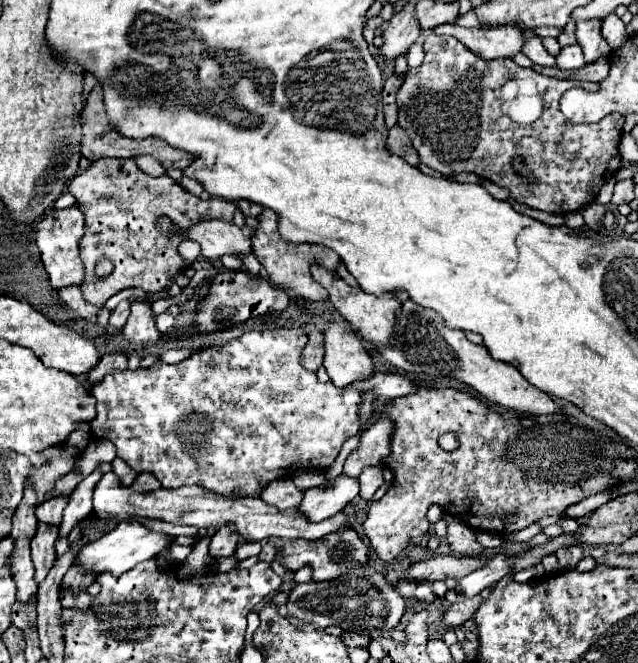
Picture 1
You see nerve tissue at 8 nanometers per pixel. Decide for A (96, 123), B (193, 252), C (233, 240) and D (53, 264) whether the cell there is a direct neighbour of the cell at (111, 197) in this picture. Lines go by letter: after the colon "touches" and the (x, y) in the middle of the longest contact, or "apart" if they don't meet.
A: touches (113, 157)
B: touches (180, 253)
C: touches (203, 221)
D: touches (79, 242)

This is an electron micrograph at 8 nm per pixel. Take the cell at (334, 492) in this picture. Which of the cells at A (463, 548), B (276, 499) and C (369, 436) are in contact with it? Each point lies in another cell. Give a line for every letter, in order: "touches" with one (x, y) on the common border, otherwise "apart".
A: apart
B: touches (301, 499)
C: touches (350, 477)

